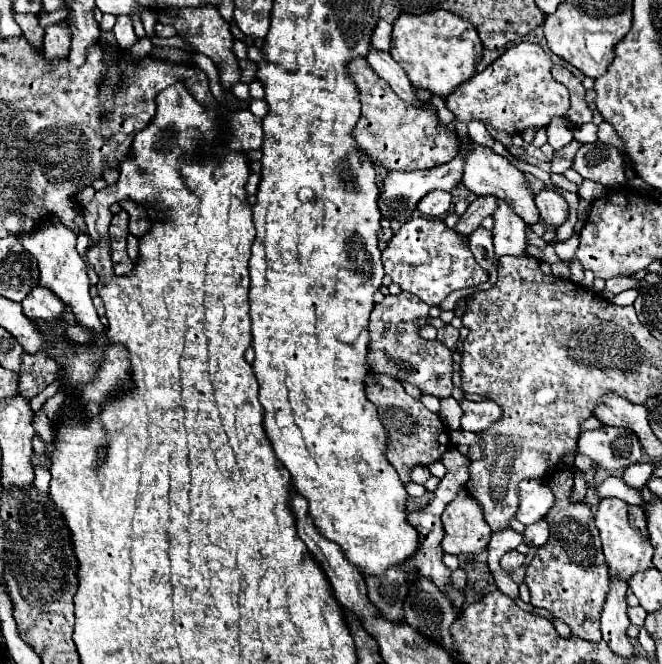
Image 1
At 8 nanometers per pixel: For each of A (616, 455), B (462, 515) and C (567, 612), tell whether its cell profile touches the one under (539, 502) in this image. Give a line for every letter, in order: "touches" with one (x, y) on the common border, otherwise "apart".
A: apart
B: apart
C: touches (553, 495)

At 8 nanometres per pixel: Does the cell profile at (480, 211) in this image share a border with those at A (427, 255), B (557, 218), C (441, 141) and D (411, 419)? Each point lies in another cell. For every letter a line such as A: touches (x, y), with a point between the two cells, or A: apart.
A: touches (459, 233)
B: apart
C: apart
D: apart

